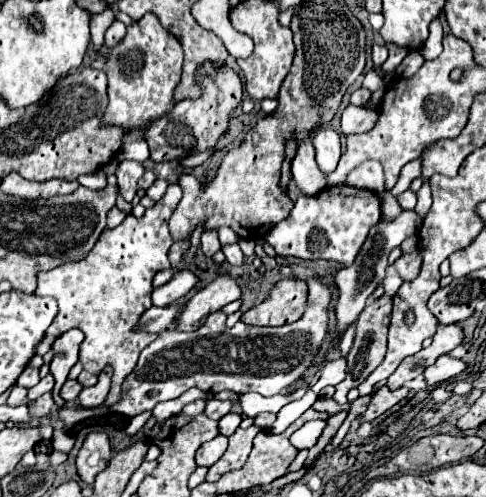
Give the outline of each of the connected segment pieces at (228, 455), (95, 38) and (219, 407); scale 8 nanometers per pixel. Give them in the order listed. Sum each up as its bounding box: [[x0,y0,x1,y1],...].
[[206,425,262,481],[90,9,114,53],[206,399,232,421]]

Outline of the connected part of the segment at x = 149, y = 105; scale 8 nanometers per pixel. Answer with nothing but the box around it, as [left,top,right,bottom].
[104,13,182,141]

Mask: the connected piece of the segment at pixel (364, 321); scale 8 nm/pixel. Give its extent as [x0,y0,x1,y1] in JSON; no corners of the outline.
[334,295,392,403]

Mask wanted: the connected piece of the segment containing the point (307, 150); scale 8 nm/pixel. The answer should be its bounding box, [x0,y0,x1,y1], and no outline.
[290,139,326,195]

